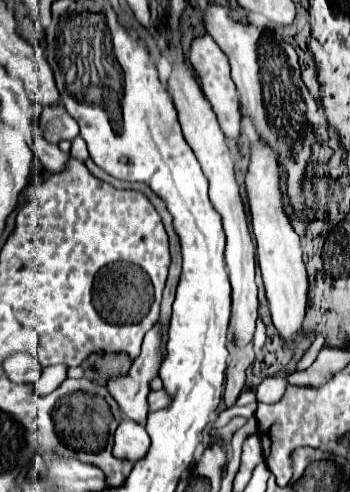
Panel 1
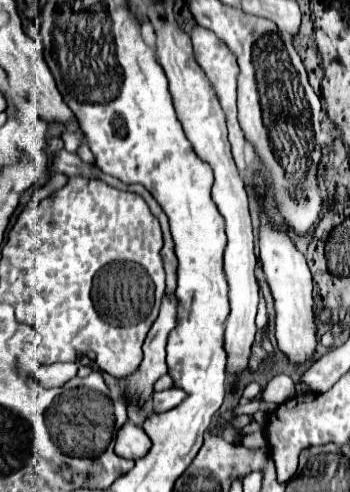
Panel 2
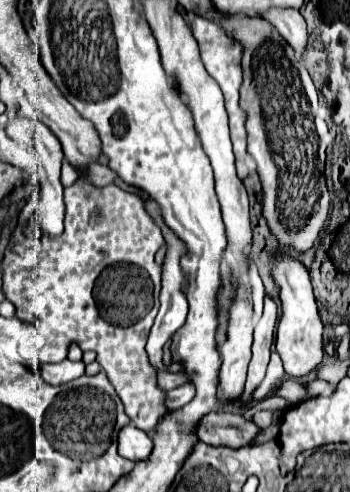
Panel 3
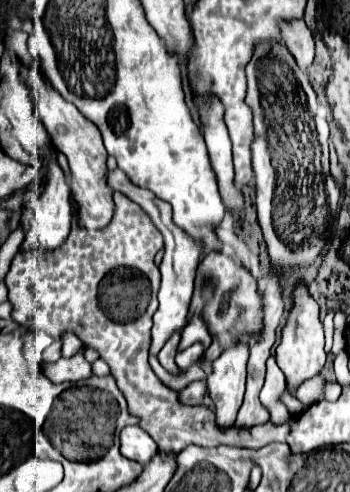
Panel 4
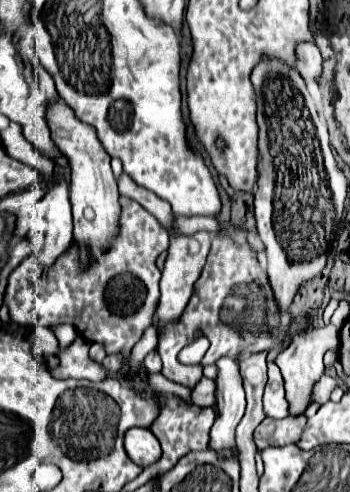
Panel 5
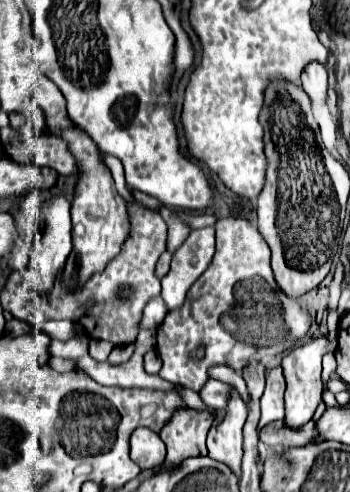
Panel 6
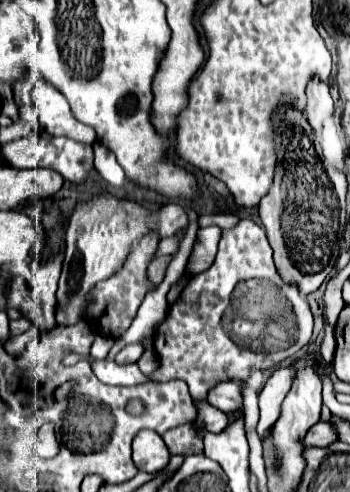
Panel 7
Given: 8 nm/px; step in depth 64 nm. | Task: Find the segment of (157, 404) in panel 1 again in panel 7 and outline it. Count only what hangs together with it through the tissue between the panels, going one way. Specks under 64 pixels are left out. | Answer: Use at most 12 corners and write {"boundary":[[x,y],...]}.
{"boundary":[[220,382],[208,392],[222,412],[242,408],[238,382]]}

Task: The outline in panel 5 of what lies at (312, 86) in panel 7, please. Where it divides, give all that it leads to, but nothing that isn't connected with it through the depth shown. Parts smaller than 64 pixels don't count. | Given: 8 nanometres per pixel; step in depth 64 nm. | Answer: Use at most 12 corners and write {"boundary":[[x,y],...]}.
{"boundary":[[312,42],[296,44],[296,64],[310,86],[322,72],[320,50]]}

